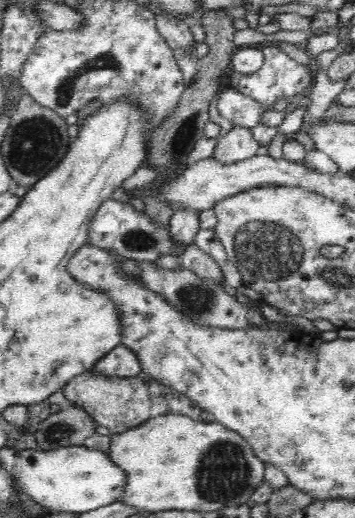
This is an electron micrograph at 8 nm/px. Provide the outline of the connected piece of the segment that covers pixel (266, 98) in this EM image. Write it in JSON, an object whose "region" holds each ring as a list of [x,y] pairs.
{"region":[[[269,44],[264,47],[262,52],[264,53],[264,61],[258,71],[251,74],[242,74],[234,70],[233,73],[228,75],[230,85],[234,89],[247,95],[250,99],[256,100],[262,107],[269,109],[274,103],[278,103],[284,97],[292,97],[292,95],[296,96],[298,94],[303,95],[303,91],[306,91],[314,83],[312,72],[315,71],[315,68],[313,62],[311,66],[306,67],[306,65],[298,63],[288,54],[282,52],[280,48]]]}

